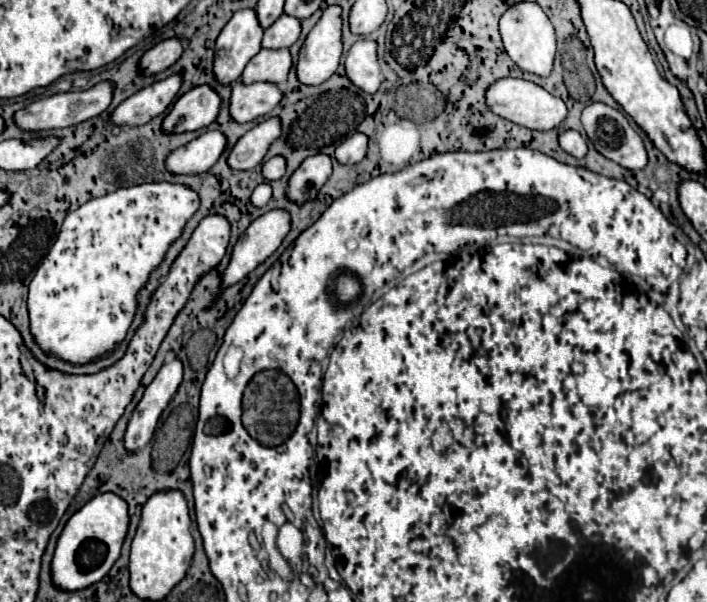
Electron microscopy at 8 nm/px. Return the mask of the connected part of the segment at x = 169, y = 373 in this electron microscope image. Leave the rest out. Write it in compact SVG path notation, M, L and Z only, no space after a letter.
M173 358L167 364L163 364L163 368L155 376L155 380L147 386L143 400L139 402L139 406L135 408L135 412L131 416L131 422L125 432L127 450L135 452L149 444L149 440L153 438L153 432L157 428L159 416L163 414L163 410L169 406L169 402L177 394L181 382L183 382L181 360Z

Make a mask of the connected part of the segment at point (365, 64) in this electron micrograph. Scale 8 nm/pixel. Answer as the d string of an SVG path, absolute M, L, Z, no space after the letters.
M375 40L355 42L345 58L345 70L353 84L357 84L361 90L369 94L375 94L383 80L377 58L377 42Z

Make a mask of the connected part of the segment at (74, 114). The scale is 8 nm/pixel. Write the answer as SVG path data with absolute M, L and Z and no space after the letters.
M103 80L87 90L77 90L77 92L61 92L61 94L53 94L49 98L41 98L31 102L29 106L25 106L23 110L19 110L15 114L15 122L19 128L23 130L51 130L51 128L65 128L65 126L75 126L79 122L85 122L89 118L99 116L101 112L105 112L113 100L113 92L115 92L115 84L111 80Z

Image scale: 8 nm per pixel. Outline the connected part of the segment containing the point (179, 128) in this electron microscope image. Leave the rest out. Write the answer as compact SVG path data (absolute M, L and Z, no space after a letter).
M195 86L185 92L163 120L165 132L189 132L207 128L217 120L221 110L221 96L211 86Z

